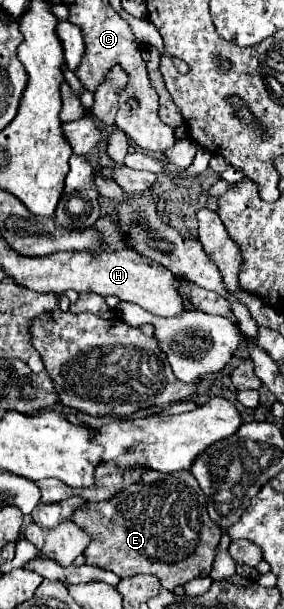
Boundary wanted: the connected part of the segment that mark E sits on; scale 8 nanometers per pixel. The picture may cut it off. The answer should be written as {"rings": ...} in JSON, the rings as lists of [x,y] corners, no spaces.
{"rings":[[[152,470],[122,494],[78,508],[72,520],[92,538],[84,550],[86,564],[112,570],[120,578],[152,574],[166,590],[208,576],[222,538],[222,530],[210,520],[204,494],[190,470],[170,474]]]}

